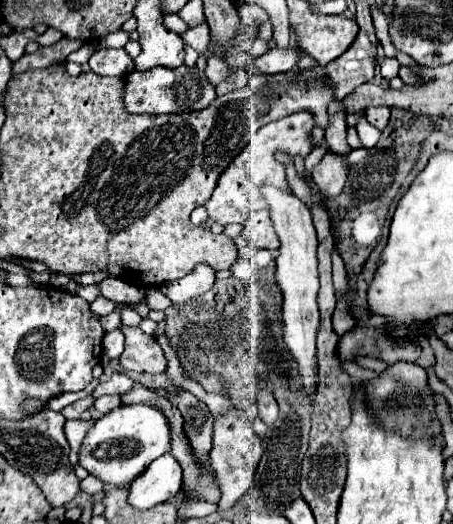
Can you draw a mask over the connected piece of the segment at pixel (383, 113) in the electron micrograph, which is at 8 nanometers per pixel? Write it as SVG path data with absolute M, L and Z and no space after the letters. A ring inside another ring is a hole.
M377 106L377 108L367 108L367 120L377 128L377 130L383 130L389 122L389 108L387 106Z

